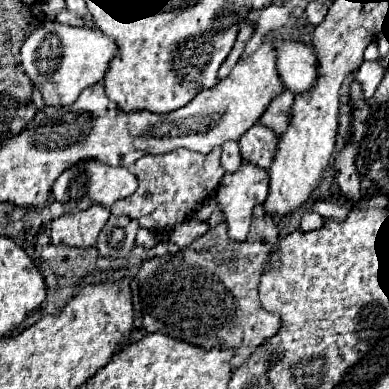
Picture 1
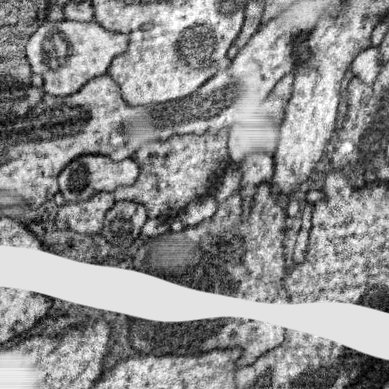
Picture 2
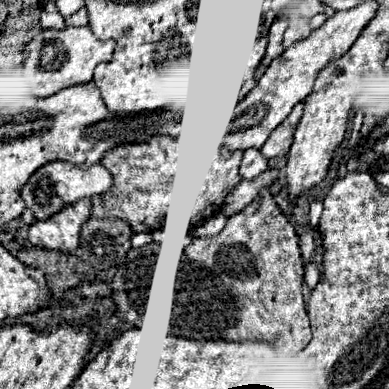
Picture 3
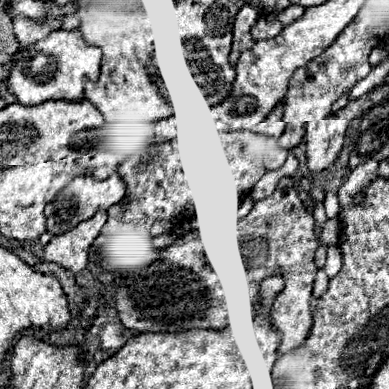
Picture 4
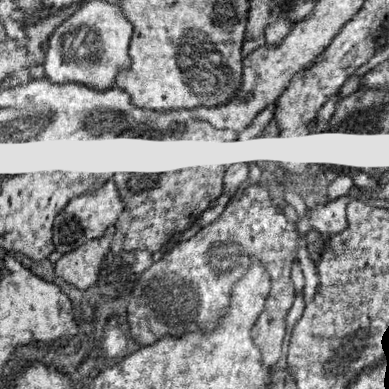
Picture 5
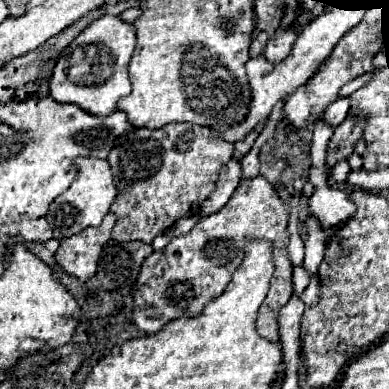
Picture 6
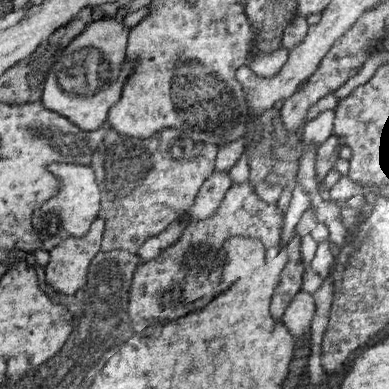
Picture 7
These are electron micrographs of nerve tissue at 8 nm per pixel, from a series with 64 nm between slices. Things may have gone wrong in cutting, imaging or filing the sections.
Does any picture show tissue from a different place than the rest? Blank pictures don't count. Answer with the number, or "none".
none

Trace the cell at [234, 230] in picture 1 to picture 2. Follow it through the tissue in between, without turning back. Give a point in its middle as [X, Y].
[259, 166]

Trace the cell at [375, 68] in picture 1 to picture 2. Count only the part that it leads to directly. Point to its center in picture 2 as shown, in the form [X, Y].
[365, 67]

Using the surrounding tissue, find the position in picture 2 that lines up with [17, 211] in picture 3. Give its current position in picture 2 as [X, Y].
[50, 201]

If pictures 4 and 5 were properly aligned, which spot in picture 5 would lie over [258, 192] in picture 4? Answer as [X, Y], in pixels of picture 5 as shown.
[224, 202]

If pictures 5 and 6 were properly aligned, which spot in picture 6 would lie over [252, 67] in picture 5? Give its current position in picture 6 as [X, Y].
[252, 73]

